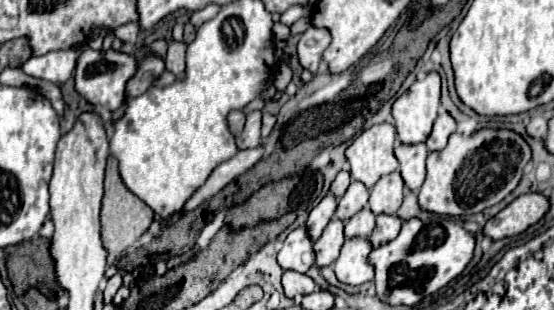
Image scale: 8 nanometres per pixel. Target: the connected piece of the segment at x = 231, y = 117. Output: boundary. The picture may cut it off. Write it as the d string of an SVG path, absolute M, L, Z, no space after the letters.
M232 111L229 113L227 120L230 132L236 136L242 132L246 116L242 111Z

